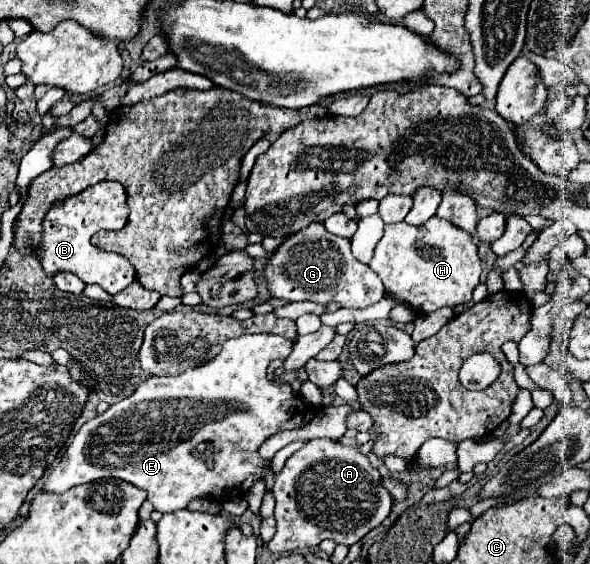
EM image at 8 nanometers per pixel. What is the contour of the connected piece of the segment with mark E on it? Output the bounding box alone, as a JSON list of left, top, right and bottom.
[45,334,315,510]

